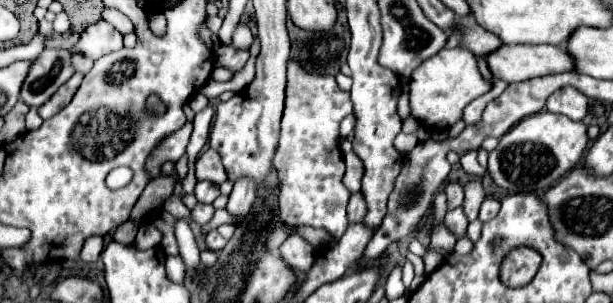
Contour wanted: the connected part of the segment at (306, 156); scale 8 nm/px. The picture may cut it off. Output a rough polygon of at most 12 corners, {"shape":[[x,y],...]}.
{"shape":[[287,68],[279,218],[345,234],[335,76]]}

